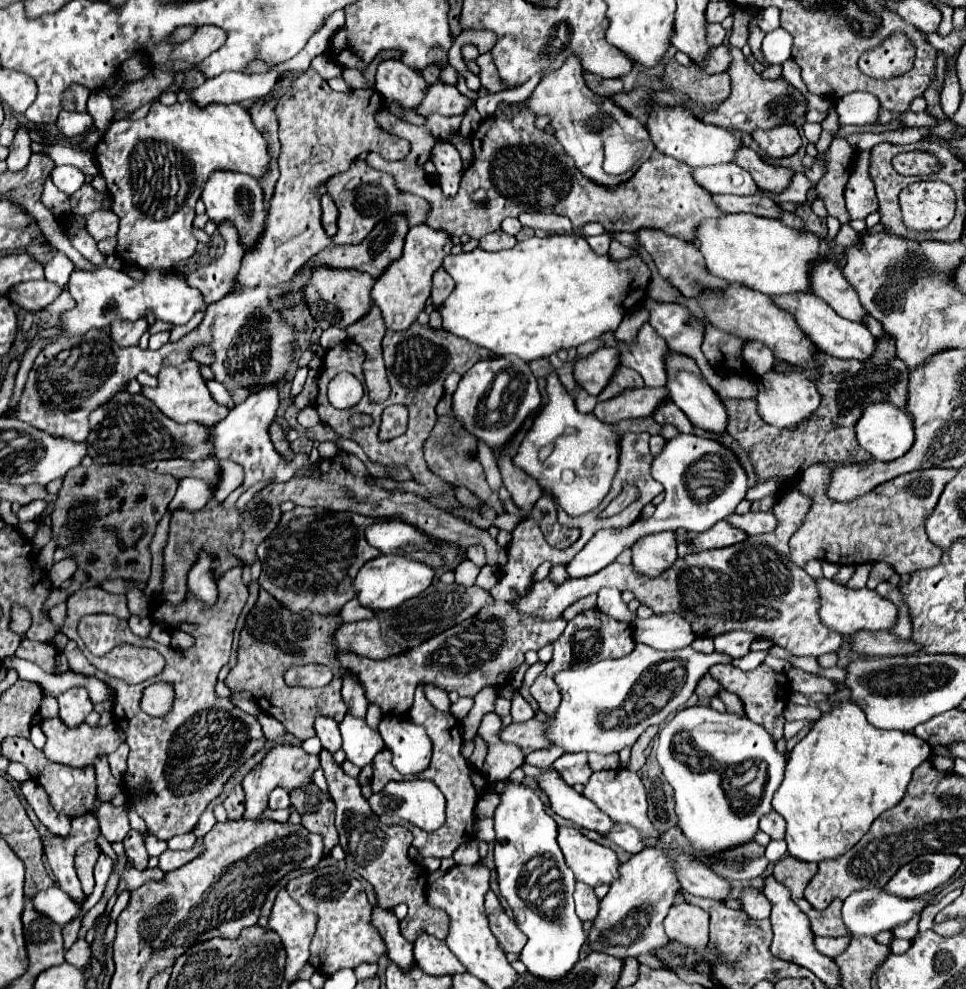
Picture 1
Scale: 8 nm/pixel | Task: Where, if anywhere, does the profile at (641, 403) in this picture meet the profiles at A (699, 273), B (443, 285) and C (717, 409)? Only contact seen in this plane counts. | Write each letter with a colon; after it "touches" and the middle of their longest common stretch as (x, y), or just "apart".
A: apart
B: apart
C: touches (669, 392)

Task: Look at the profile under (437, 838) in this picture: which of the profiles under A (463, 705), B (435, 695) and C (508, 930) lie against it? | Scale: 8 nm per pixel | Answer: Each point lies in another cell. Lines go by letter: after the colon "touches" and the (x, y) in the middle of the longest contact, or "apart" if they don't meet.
A: touches (453, 716)
B: touches (432, 704)
C: apart

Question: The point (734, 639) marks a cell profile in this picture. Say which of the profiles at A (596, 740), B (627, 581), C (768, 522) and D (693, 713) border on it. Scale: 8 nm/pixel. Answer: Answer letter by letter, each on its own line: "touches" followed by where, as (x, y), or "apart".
A: touches (724, 653)
B: touches (736, 630)
C: apart
D: apart

